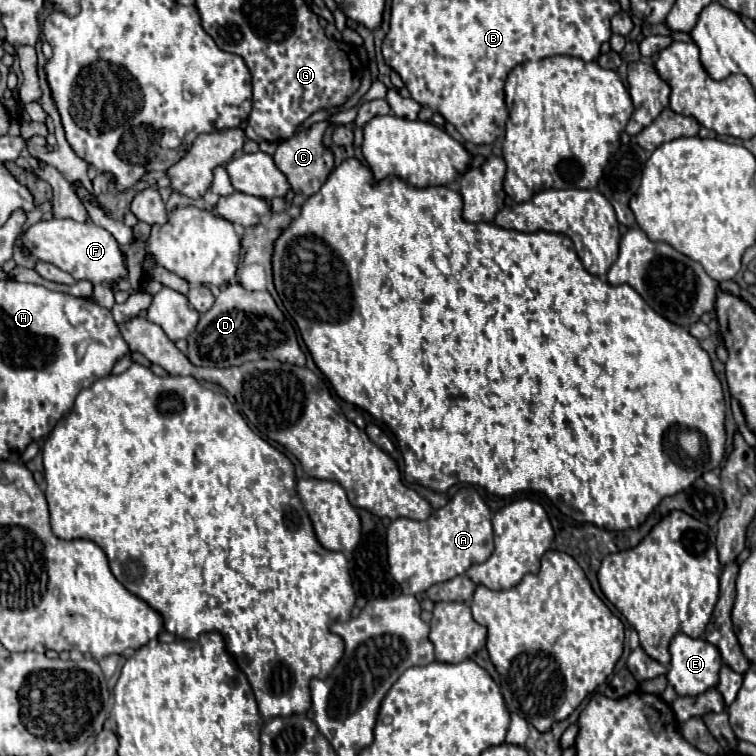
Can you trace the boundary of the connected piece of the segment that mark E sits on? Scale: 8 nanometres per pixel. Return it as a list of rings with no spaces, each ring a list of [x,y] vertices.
[[[679,632],[671,640],[669,650],[671,650],[671,668],[669,668],[667,680],[677,690],[679,696],[699,696],[705,690],[717,686],[717,682],[719,682],[719,668],[723,664],[717,646],[709,644],[703,638],[691,638],[691,636]]]

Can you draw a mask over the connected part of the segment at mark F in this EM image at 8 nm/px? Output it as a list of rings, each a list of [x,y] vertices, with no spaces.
[[[49,220],[49,222],[37,222],[35,226],[31,226],[25,236],[23,236],[23,246],[37,258],[49,264],[55,264],[57,268],[61,268],[63,272],[69,272],[75,280],[89,280],[93,284],[111,284],[111,282],[119,282],[119,280],[127,280],[129,272],[125,268],[123,262],[123,252],[117,244],[117,240],[103,228],[95,226],[91,220],[89,222],[75,222],[75,220]]]

